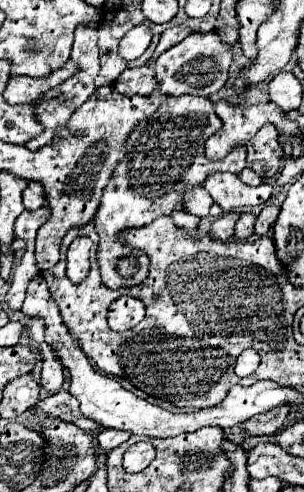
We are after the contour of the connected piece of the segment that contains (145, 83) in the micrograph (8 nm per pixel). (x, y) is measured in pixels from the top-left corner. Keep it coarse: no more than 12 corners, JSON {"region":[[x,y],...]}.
{"region":[[152,55],[114,83],[122,95],[148,97],[156,89]]}

